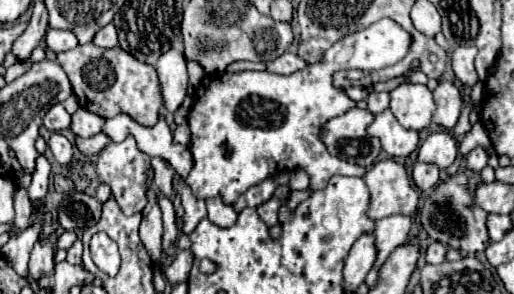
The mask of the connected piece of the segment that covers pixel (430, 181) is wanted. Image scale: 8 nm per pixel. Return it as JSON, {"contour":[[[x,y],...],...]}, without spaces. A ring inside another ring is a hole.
{"contour":[[[416,163],[414,171],[412,171],[412,181],[418,189],[428,191],[438,183],[438,175],[440,169],[436,165],[428,165],[428,163]]]}

